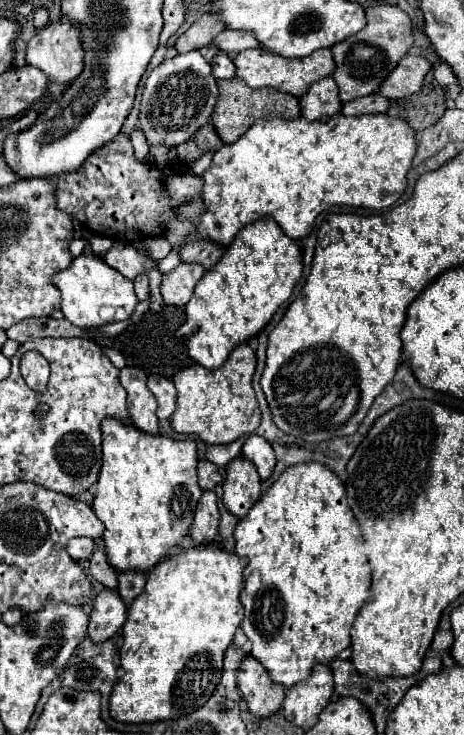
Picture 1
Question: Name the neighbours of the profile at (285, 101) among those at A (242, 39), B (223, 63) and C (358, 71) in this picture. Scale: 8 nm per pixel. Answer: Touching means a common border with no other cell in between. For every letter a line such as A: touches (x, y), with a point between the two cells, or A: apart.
A: apart
B: touches (226, 79)
C: apart

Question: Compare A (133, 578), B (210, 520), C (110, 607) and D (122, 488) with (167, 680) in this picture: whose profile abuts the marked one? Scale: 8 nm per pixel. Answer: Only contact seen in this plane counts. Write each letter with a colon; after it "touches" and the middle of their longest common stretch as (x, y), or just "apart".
A: touches (140, 592)
B: touches (206, 544)
C: touches (124, 620)
D: touches (159, 562)

